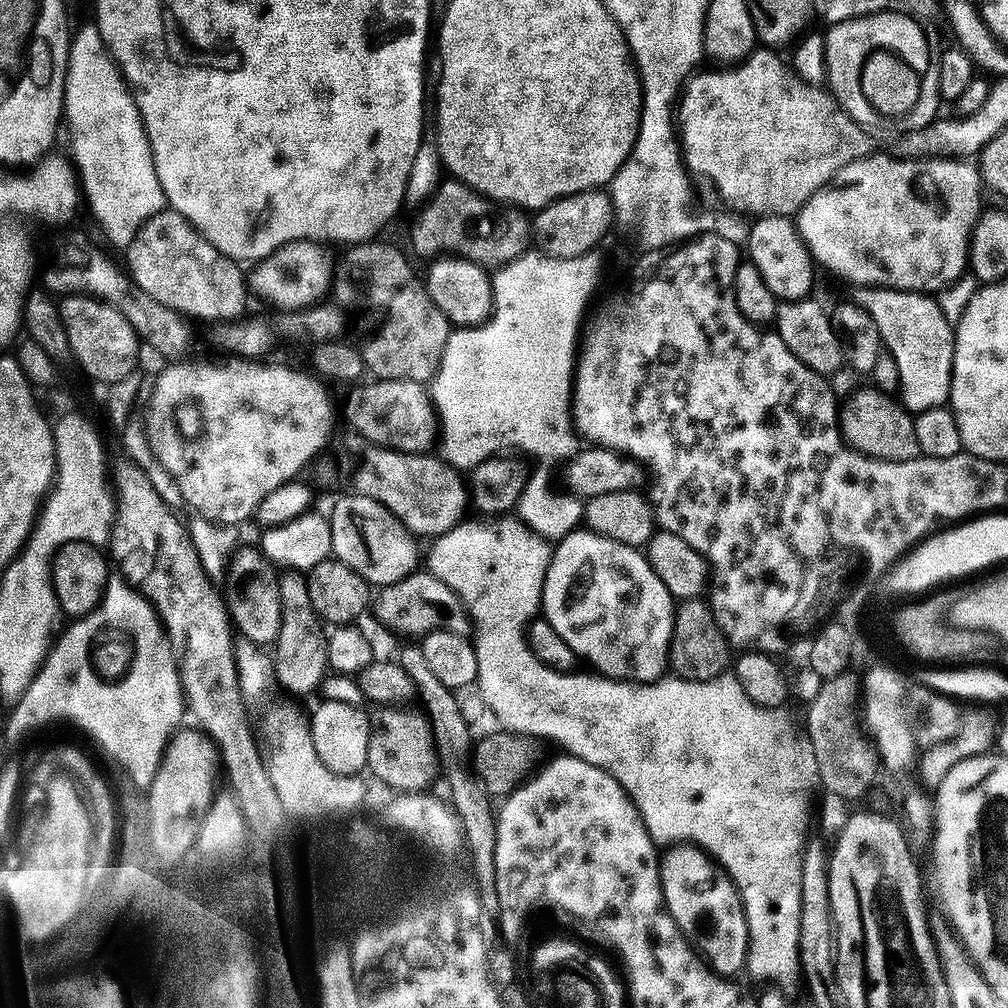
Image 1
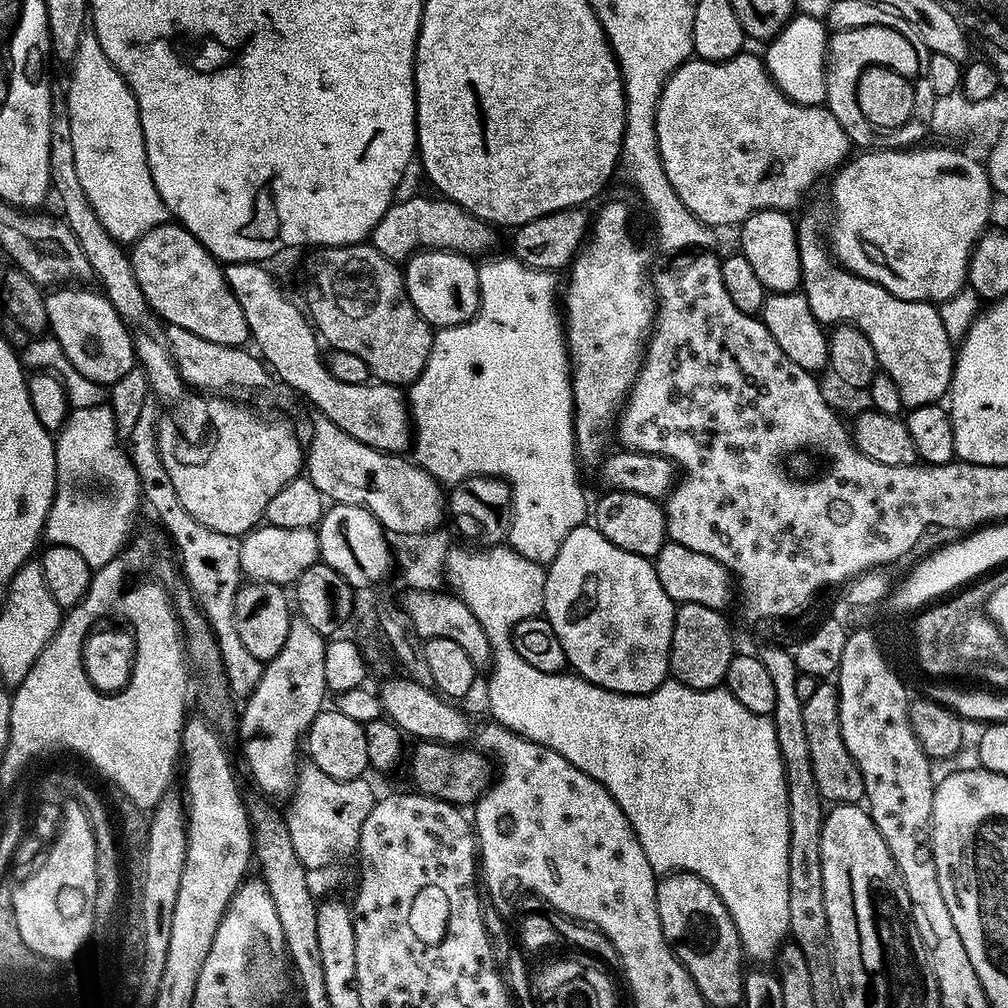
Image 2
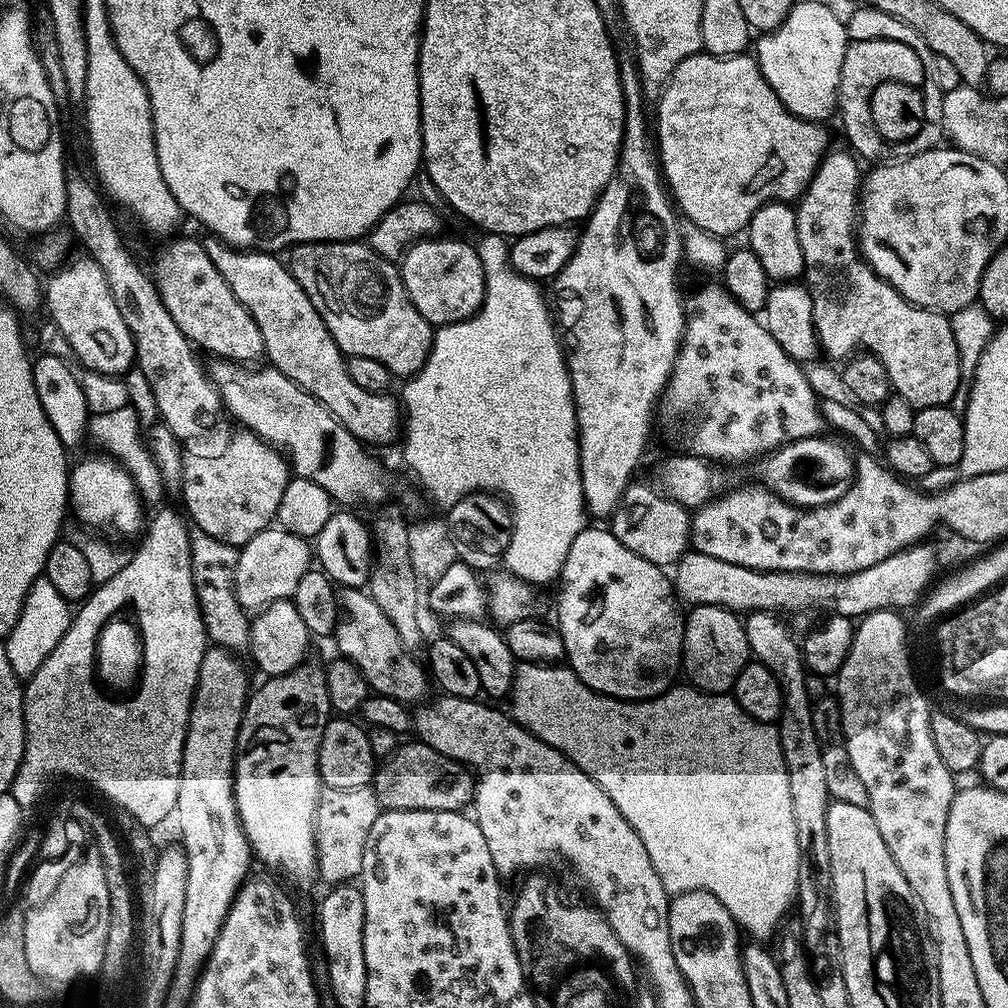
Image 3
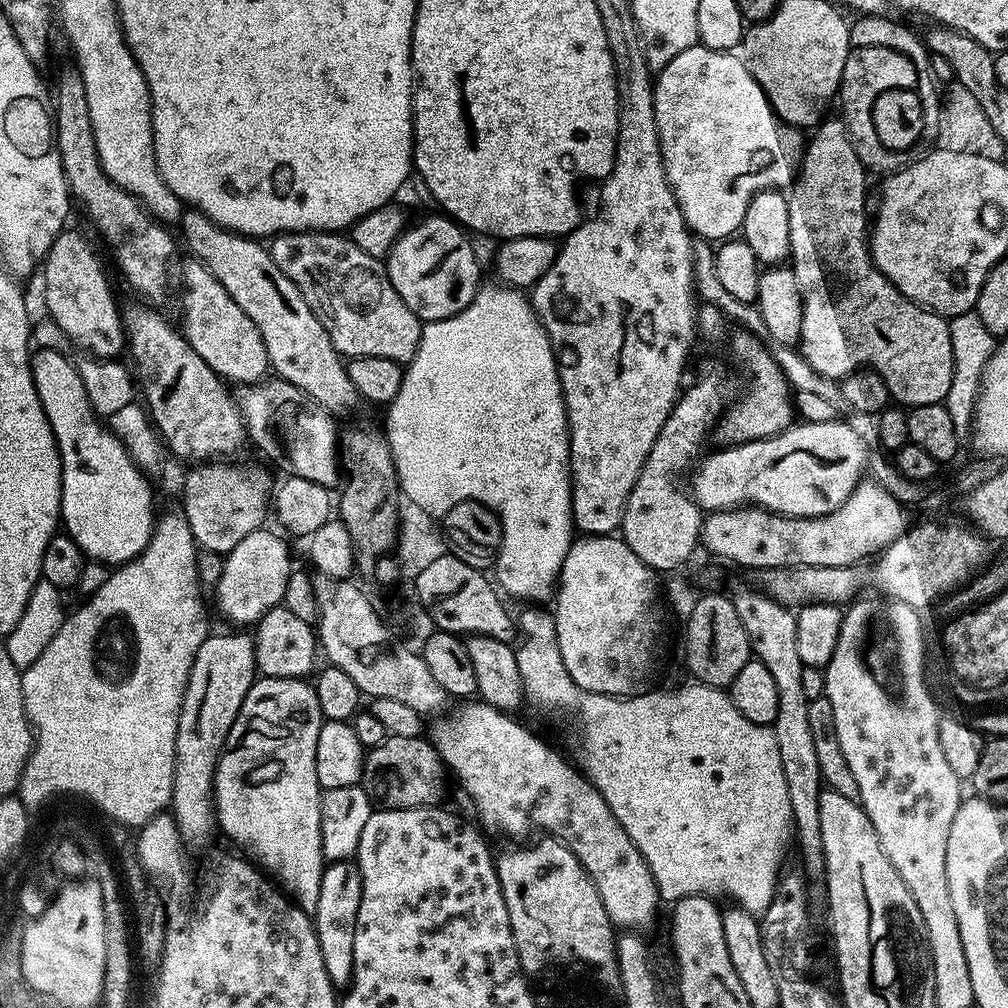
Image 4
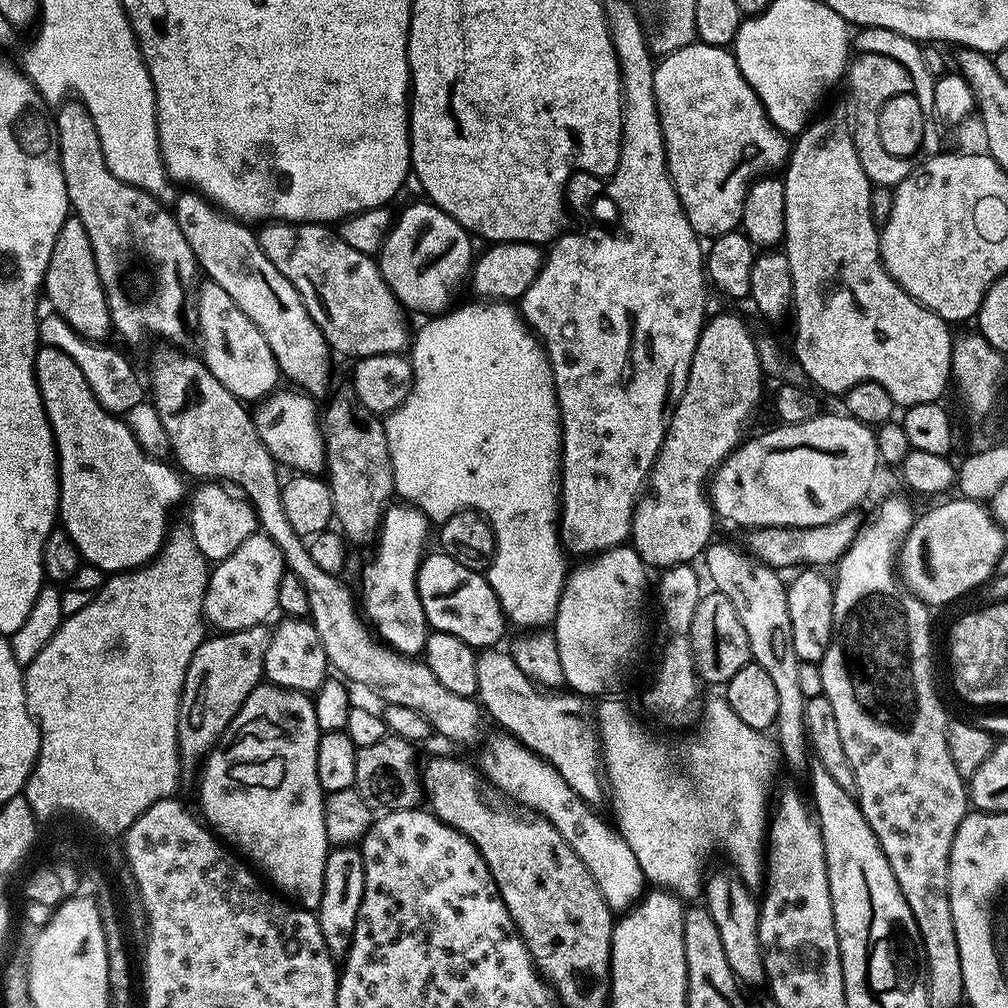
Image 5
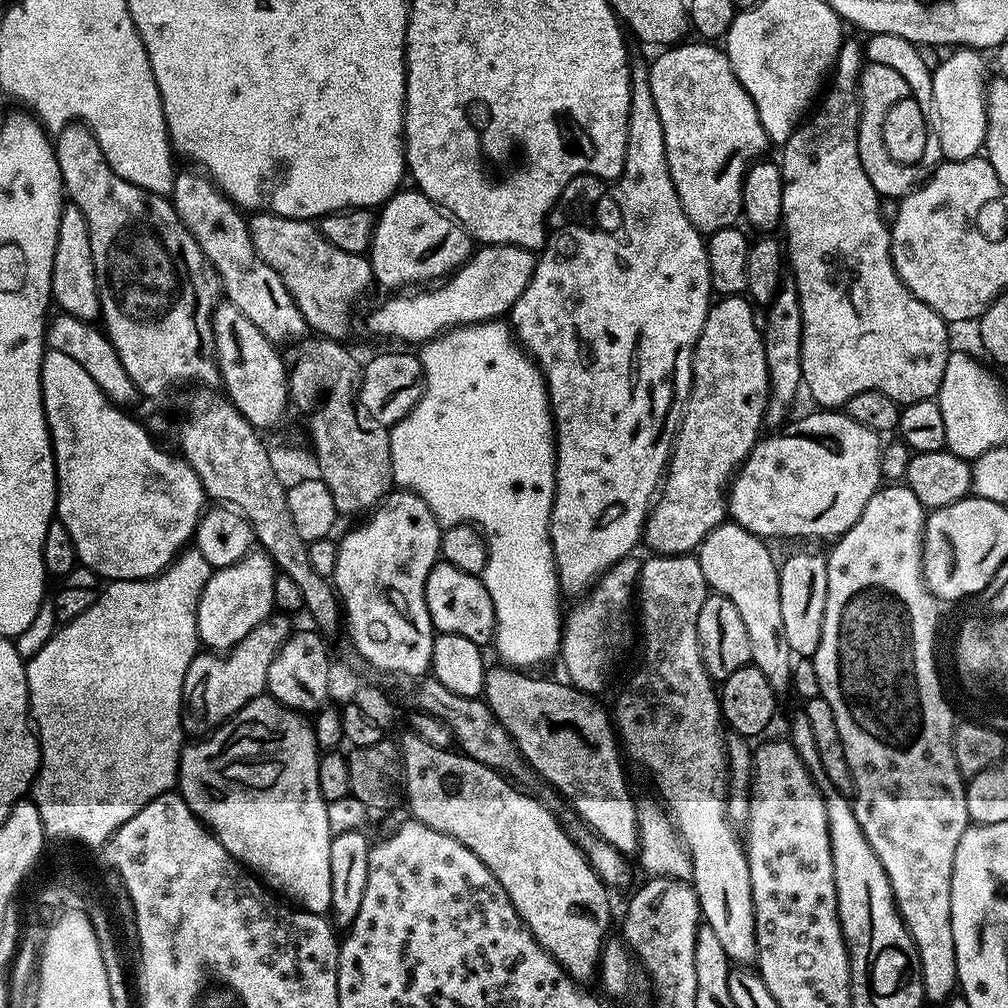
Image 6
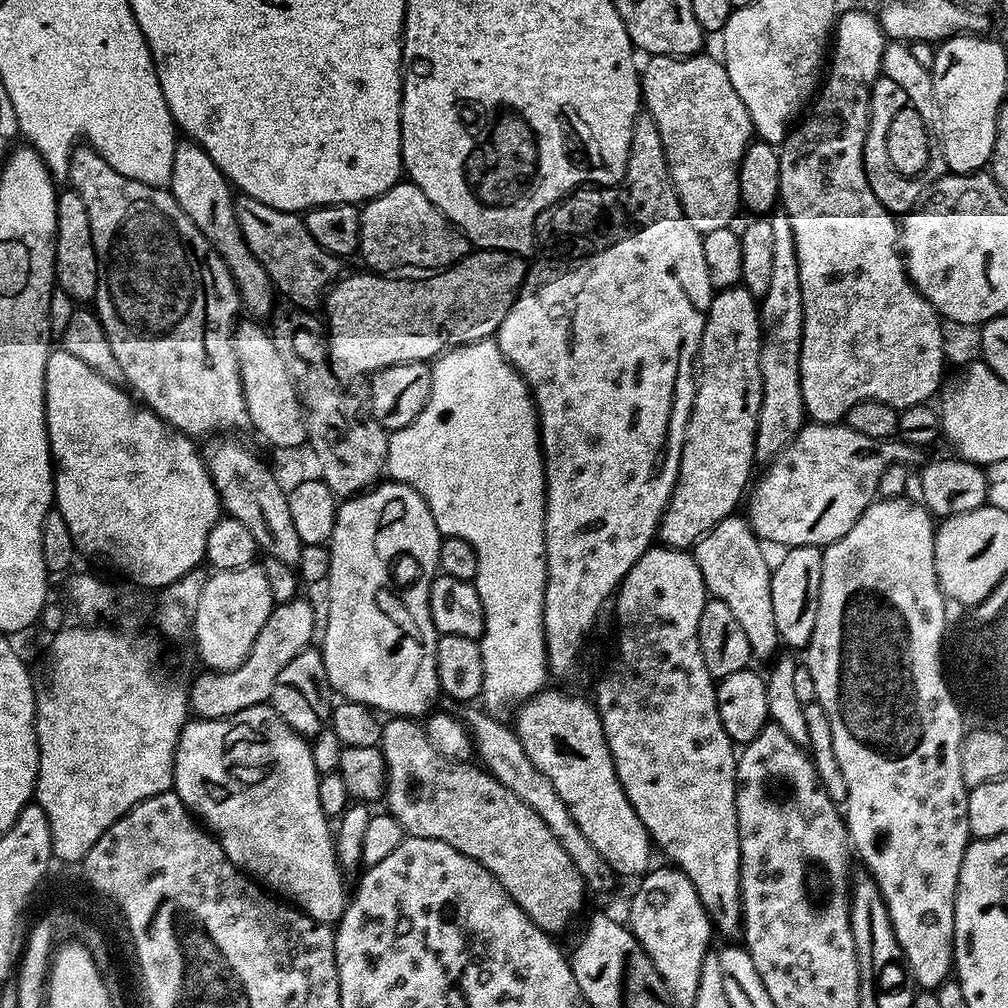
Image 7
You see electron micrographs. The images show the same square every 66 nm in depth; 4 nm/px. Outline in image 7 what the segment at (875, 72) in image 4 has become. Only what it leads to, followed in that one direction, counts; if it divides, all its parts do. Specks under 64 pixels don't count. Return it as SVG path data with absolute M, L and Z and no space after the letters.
M883 74L873 82L870 90L868 129L864 131L864 145L862 146L862 166L866 174L866 182L870 182L870 190L874 190L874 198L882 202L885 210L896 214L907 214L921 203L920 195L924 192L925 184L923 179L902 175L890 162L890 154L886 154L886 134L890 134L890 126L898 110L906 107L909 107L909 102L902 86L898 86L898 82L886 78Z

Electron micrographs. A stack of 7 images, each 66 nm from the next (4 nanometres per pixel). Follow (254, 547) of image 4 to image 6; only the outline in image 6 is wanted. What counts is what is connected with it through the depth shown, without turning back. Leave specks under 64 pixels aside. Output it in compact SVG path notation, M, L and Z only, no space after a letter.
M263 550L247 552L238 562L215 569L198 602L198 634L205 649L223 654L233 648L258 622L274 612L274 578L278 569Z

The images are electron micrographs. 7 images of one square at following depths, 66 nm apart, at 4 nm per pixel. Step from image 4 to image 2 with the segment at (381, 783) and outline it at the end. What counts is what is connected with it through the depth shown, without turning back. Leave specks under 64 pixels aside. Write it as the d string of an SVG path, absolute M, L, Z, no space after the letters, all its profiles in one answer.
M420 742L417 745L408 764L408 772L412 775L411 787L415 791L448 804L465 806L479 800L493 783L493 765L489 757L475 747L439 742Z

